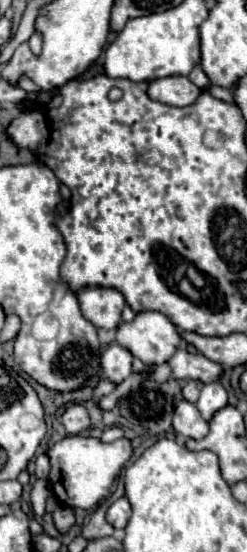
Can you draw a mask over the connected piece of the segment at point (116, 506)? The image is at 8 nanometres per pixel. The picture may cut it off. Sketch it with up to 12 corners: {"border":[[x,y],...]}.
{"border":[[118,498],[106,512],[108,524],[124,528],[132,510],[126,498]]}

